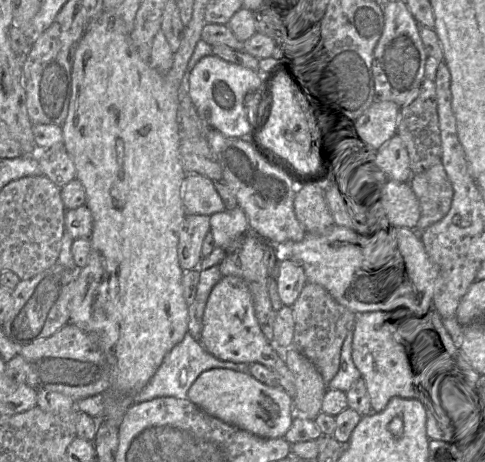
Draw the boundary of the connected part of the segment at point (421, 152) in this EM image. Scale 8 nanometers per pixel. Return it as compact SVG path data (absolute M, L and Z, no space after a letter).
M424 79L418 97L409 105L401 108L397 135L402 138L406 145L413 174L418 174L441 163L442 144L434 81Z

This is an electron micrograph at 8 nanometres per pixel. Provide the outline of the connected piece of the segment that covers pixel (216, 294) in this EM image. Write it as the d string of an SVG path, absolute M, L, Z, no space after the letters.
M223 276L212 288L204 310L199 342L207 352L220 360L260 363L269 369L274 368L279 352L283 351L273 346L262 333L255 316L251 293L246 283L236 276Z

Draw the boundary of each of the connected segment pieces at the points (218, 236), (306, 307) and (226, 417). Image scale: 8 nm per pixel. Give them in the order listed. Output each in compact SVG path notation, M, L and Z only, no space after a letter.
M239 207L225 209L209 216L214 247L224 248L228 253L237 249L237 243L249 230L245 212Z
M310 282L304 285L298 298L291 305L291 309L294 319L292 347L315 365L327 387L339 370L341 348L347 333L353 328L355 314L339 304L325 288Z
M224 368L202 372L190 387L187 398L208 415L260 438L284 438L296 415L292 397L280 386L268 386L249 373Z

